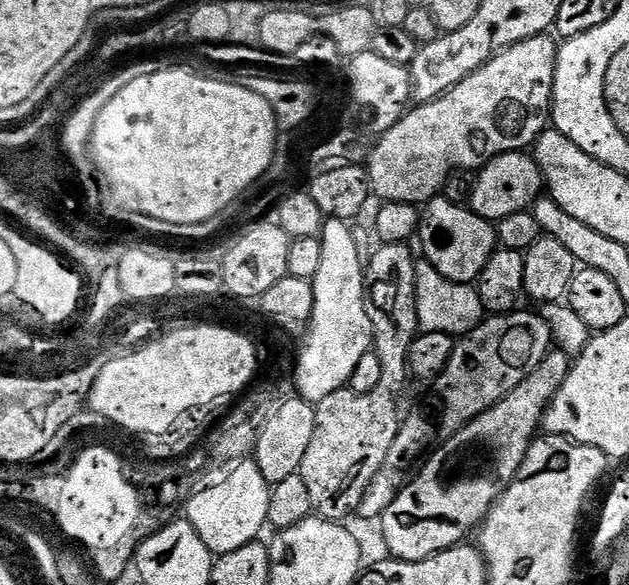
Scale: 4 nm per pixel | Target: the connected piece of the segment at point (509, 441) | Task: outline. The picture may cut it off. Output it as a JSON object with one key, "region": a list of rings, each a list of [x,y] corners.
{"region":[[[551,351],[547,353],[541,361],[535,364],[534,368],[527,373],[521,383],[519,383],[503,401],[498,401],[490,406],[490,409],[481,413],[479,417],[473,417],[469,423],[456,430],[455,433],[441,442],[443,445],[423,463],[422,470],[420,470],[410,482],[407,480],[405,484],[401,486],[398,493],[395,494],[392,499],[391,505],[387,507],[380,516],[382,537],[386,540],[387,547],[390,548],[389,556],[391,558],[399,561],[427,561],[428,558],[435,557],[437,553],[442,553],[446,549],[453,549],[459,543],[465,542],[462,540],[464,540],[470,532],[471,536],[471,534],[481,526],[482,522],[486,520],[487,514],[490,513],[490,508],[492,508],[495,501],[498,500],[498,496],[506,490],[506,486],[509,485],[510,482],[514,480],[514,476],[518,474],[520,463],[524,461],[524,455],[528,451],[531,441],[535,440],[536,432],[534,433],[534,427],[536,429],[539,426],[546,406],[549,404],[551,398],[554,397],[556,391],[562,386],[563,379],[566,377],[566,372],[570,369],[571,364],[571,358],[561,351]]]}

